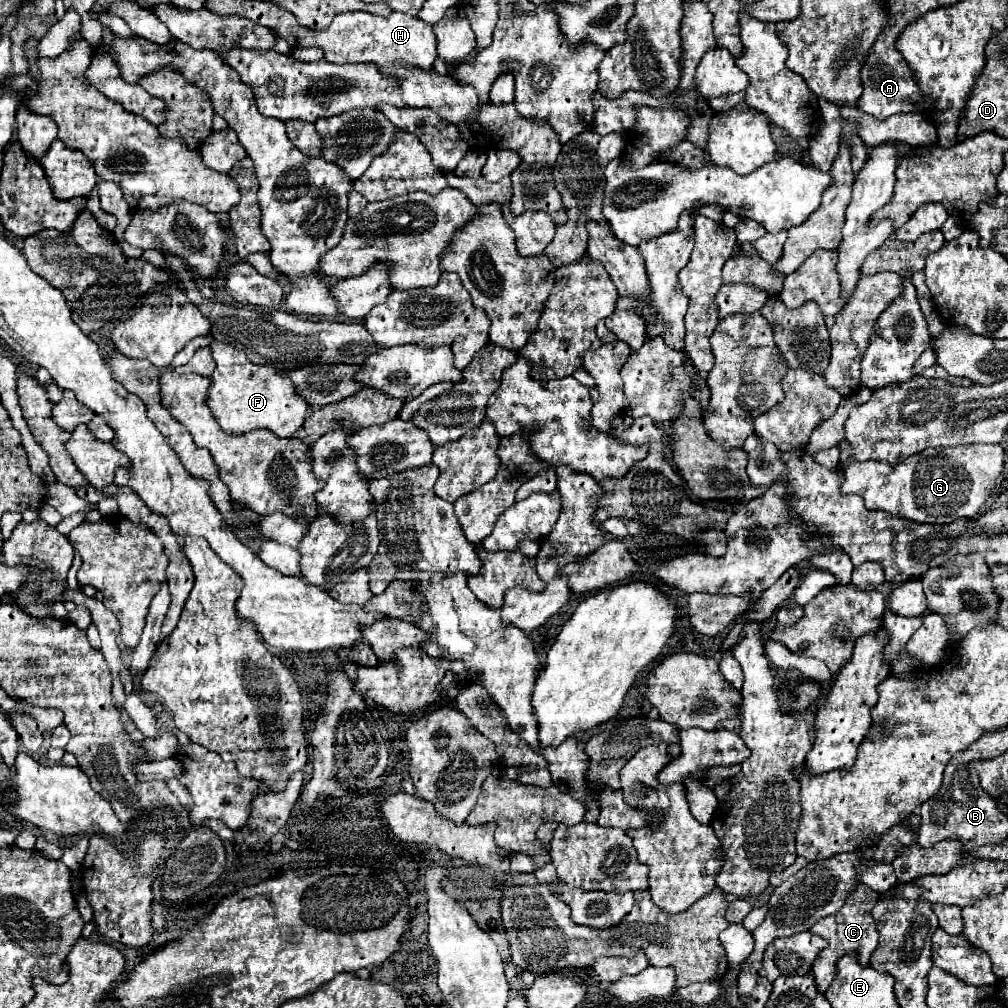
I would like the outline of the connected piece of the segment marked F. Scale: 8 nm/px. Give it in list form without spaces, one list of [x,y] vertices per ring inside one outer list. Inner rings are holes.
[[[211,343],[213,359],[217,367],[211,375],[211,387],[207,393],[207,407],[225,433],[243,435],[255,429],[269,429],[277,437],[291,437],[307,415],[307,403],[295,393],[289,377],[277,373],[269,365],[255,365],[249,357],[225,343]]]

